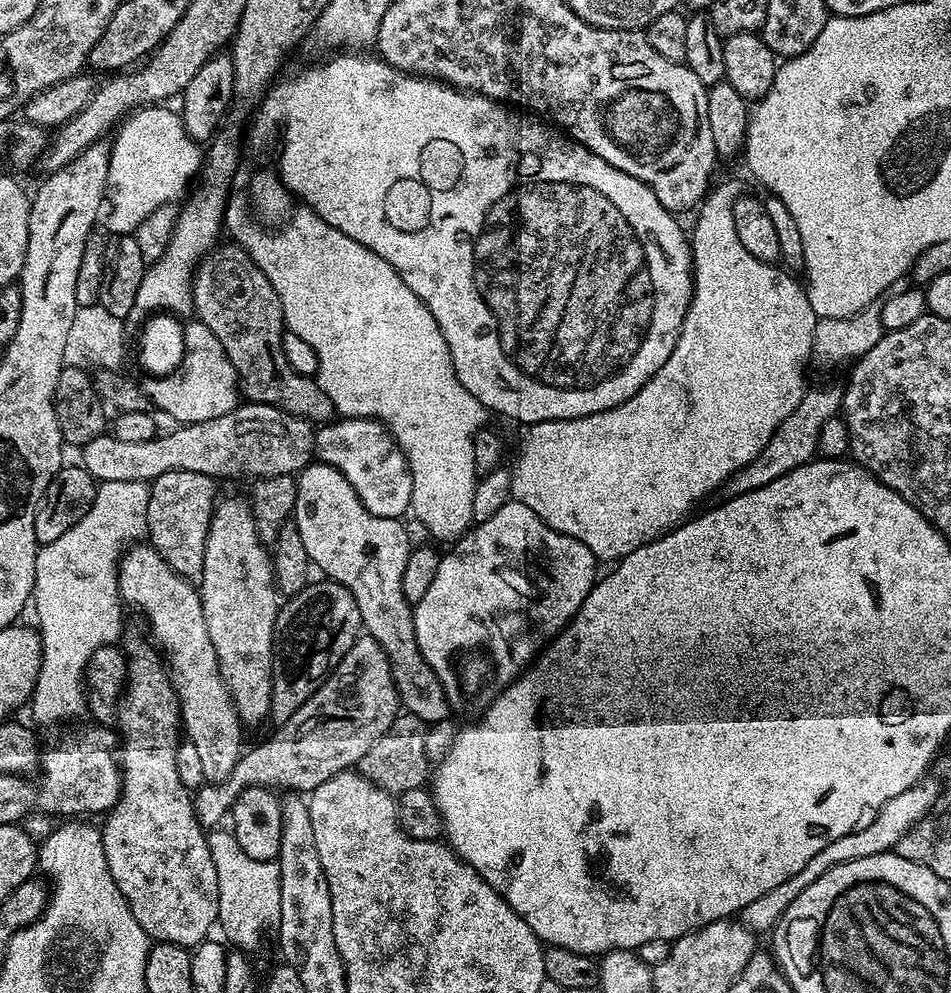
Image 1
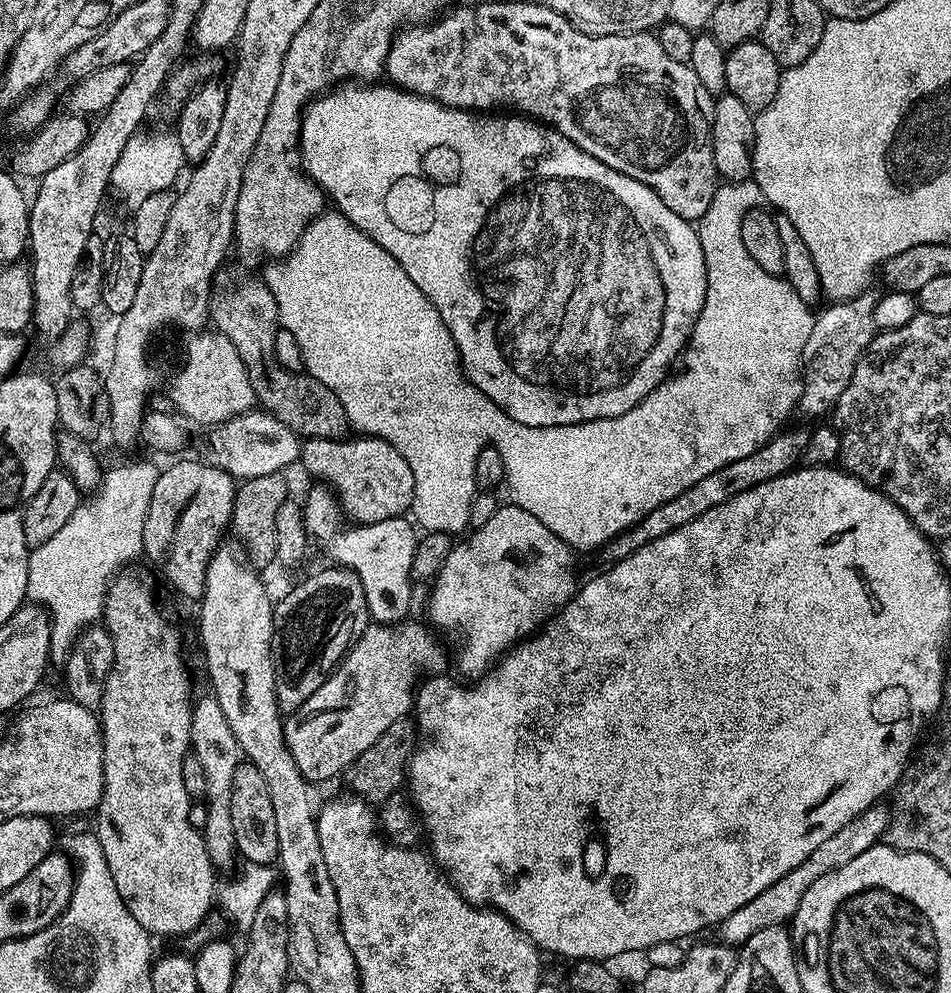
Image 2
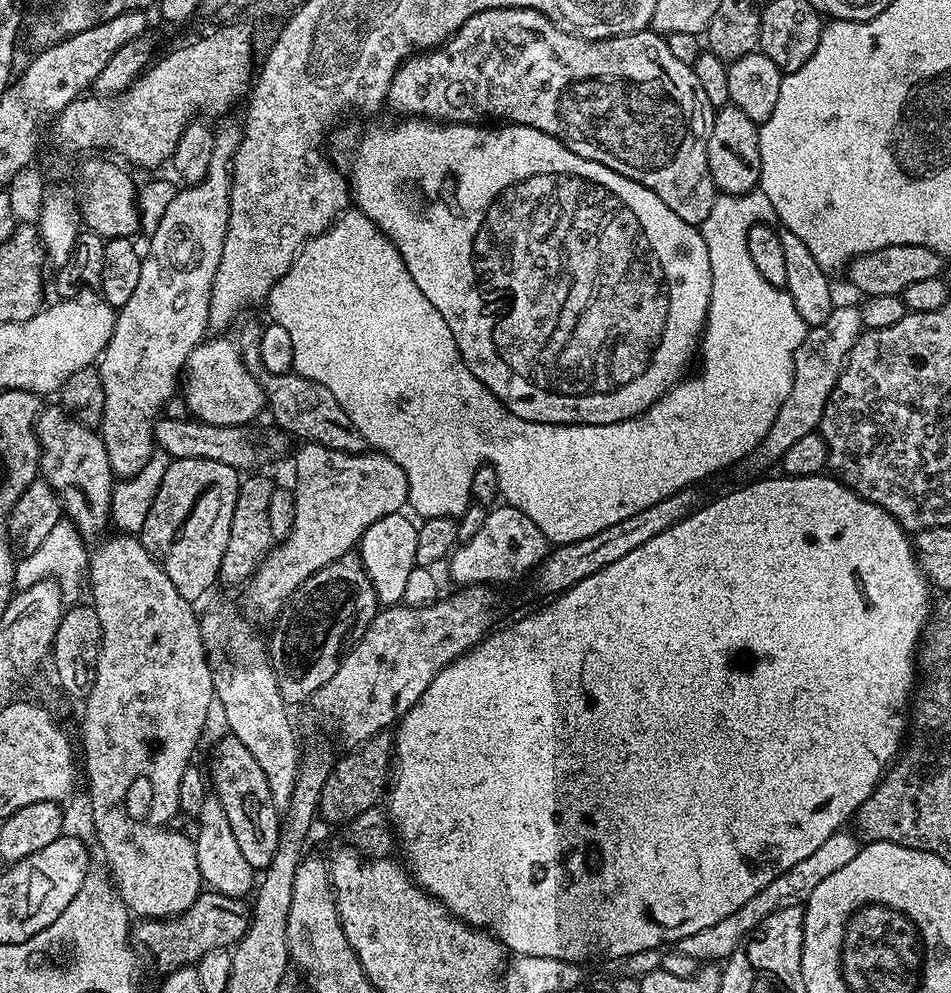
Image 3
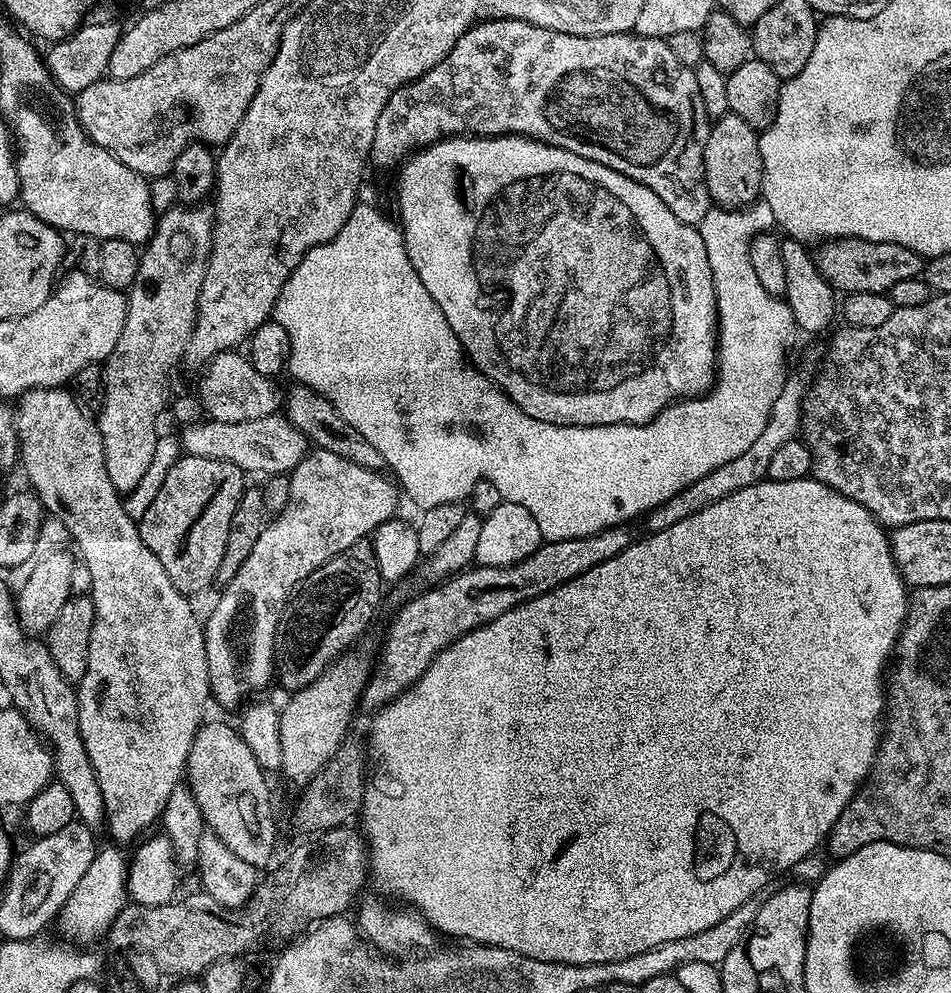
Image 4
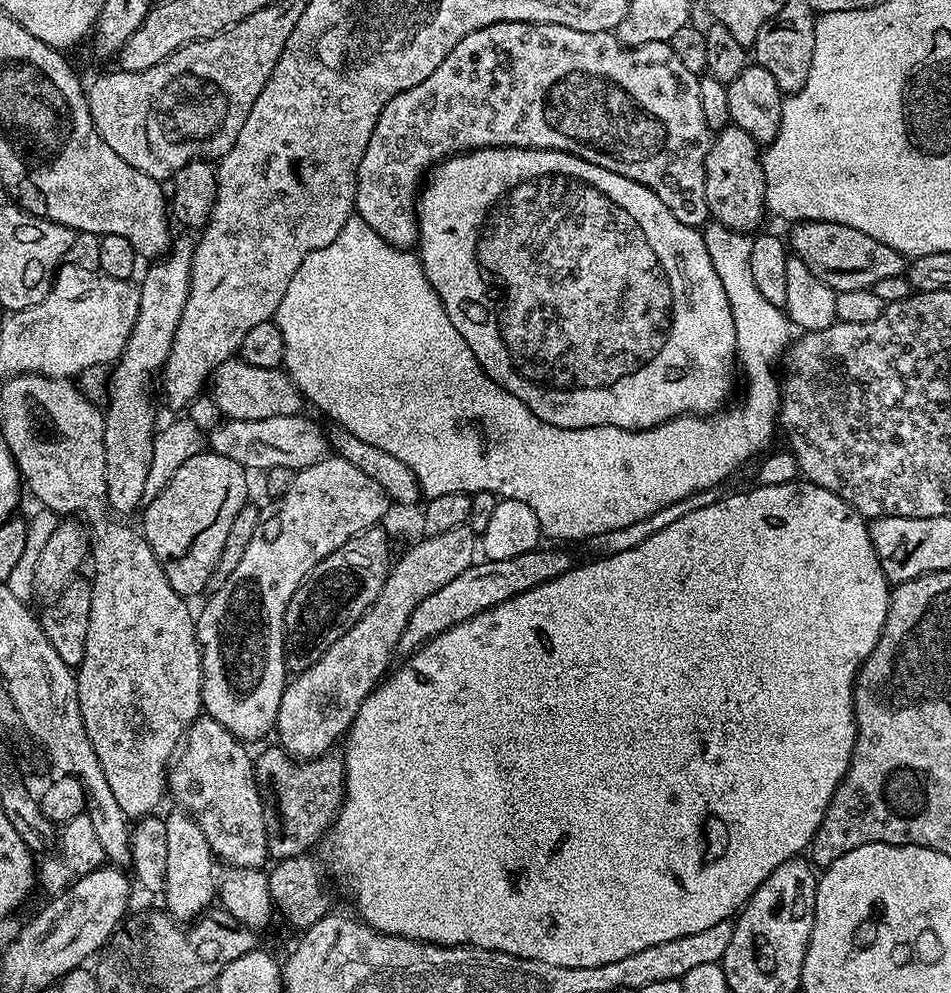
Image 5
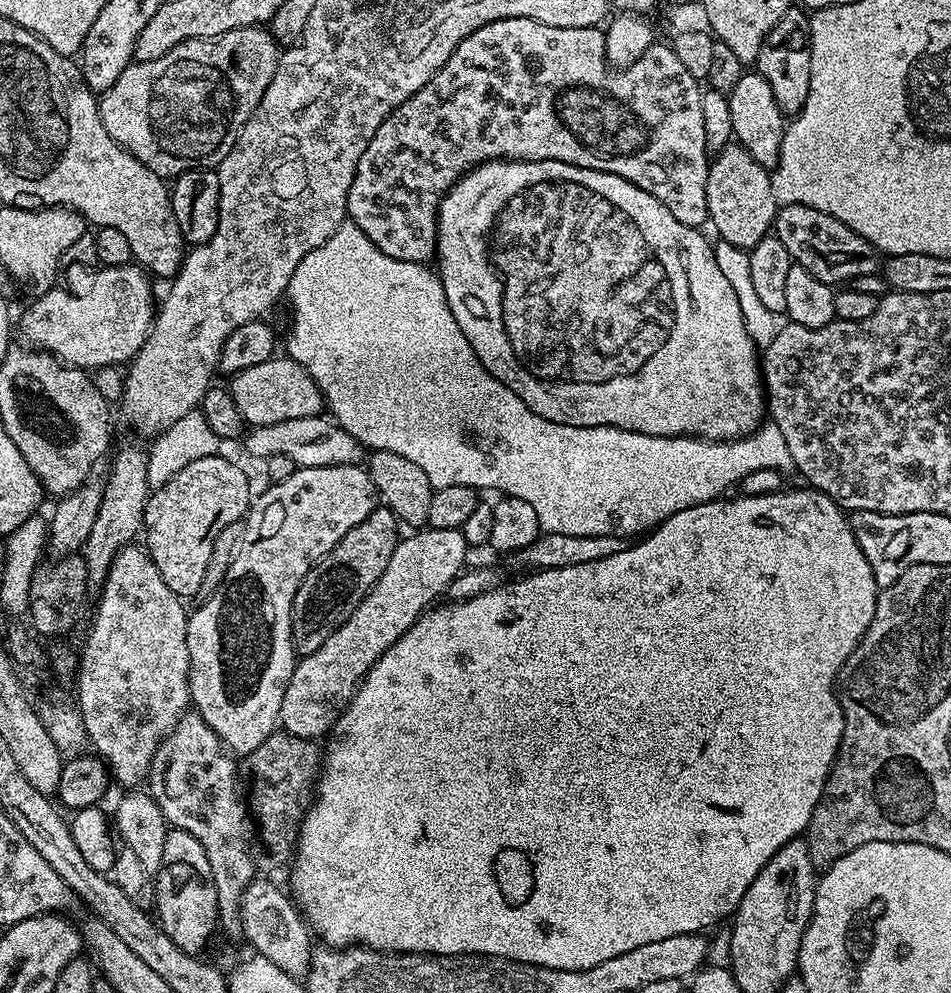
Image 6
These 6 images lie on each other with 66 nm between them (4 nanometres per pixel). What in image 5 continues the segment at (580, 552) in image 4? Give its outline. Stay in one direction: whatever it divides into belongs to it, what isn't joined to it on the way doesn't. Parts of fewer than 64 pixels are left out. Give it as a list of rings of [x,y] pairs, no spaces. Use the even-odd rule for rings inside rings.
[[[544,547],[516,555],[514,559],[487,559],[473,563],[462,574],[452,578],[440,590],[424,598],[415,607],[414,613],[410,616],[410,622],[403,631],[399,649],[402,652],[405,651],[406,654],[416,651],[421,645],[432,640],[438,633],[445,632],[450,626],[466,621],[474,614],[509,600],[518,593],[524,593],[544,581],[550,581],[573,567],[574,560],[571,560],[568,553],[556,548]]]

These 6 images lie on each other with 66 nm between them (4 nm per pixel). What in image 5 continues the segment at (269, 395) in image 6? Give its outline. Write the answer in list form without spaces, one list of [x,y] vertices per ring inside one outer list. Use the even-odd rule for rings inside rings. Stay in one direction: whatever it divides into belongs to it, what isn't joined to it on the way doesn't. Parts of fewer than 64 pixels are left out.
[[[233,358],[219,364],[210,377],[210,395],[229,420],[261,420],[279,416],[299,416],[306,401],[295,382],[280,368],[250,366],[242,359]]]

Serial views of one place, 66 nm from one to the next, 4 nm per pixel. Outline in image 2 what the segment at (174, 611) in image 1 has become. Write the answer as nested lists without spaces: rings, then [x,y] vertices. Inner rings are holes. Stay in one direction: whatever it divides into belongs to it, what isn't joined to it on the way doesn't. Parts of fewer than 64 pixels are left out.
[[[205,694],[192,705],[192,721],[190,722],[190,738],[192,739],[191,755],[198,758],[206,777],[206,801],[208,813],[206,824],[202,829],[204,837],[203,855],[209,865],[216,870],[228,868],[238,860],[236,851],[236,835],[234,834],[234,818],[230,814],[230,798],[232,782],[236,767],[242,762],[240,743],[234,738],[234,730],[230,730],[230,722],[226,722],[226,714],[222,714],[222,706],[218,706],[215,696]]]

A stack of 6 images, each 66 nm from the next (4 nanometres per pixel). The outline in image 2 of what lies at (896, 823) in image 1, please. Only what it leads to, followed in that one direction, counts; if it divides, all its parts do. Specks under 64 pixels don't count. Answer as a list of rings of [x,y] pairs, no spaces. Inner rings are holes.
[[[881,802],[858,814],[858,818],[846,822],[846,826],[842,826],[842,830],[836,831],[831,838],[826,838],[826,842],[822,842],[822,846],[818,846],[818,850],[814,850],[814,854],[810,854],[806,862],[794,866],[790,874],[782,874],[782,878],[774,882],[774,886],[766,886],[766,890],[762,890],[758,898],[750,898],[746,906],[738,906],[734,914],[727,916],[718,926],[719,939],[729,946],[739,946],[754,934],[758,934],[758,930],[766,930],[766,926],[787,925],[798,910],[798,902],[802,902],[806,890],[810,890],[810,886],[814,886],[814,882],[818,882],[822,874],[830,874],[846,866],[846,862],[854,862],[858,854],[866,854],[866,850],[873,848],[883,837],[884,831],[888,829],[889,819],[889,805]]]

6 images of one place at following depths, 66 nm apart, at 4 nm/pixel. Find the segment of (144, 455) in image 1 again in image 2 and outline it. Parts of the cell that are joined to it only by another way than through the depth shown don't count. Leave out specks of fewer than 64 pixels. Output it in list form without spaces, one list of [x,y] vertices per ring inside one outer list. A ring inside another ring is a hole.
[[[263,410],[238,414],[224,424],[215,425],[209,432],[212,433],[204,444],[203,463],[221,468],[237,482],[283,473],[283,468],[295,465],[300,458],[301,437],[290,430],[286,422],[278,422],[278,418]]]

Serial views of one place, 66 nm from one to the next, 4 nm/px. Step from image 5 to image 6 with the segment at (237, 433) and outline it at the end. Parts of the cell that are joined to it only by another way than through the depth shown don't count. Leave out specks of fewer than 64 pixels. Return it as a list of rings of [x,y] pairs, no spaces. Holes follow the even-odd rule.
[[[324,414],[310,418],[294,418],[286,422],[274,422],[270,426],[261,428],[252,426],[247,429],[243,440],[244,448],[250,455],[260,456],[260,458],[286,455],[294,460],[297,468],[360,464],[366,456],[364,445],[353,438],[341,424],[337,424],[335,420]]]

